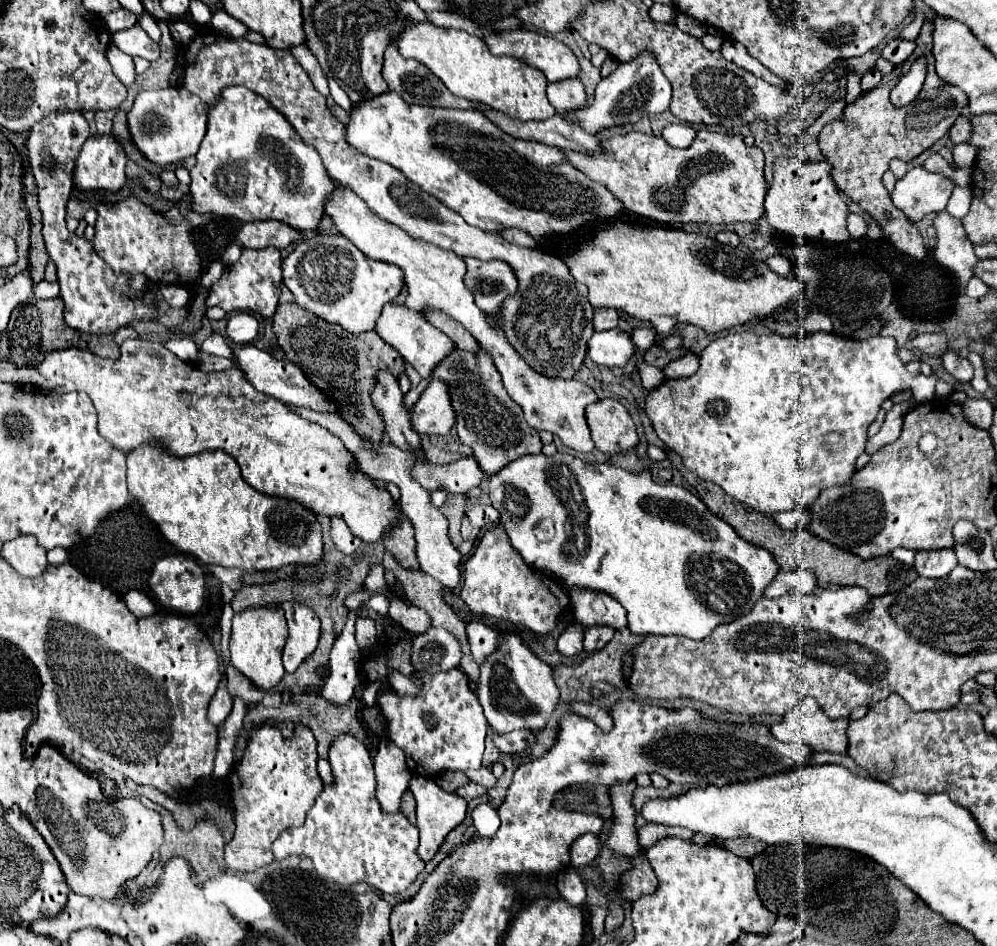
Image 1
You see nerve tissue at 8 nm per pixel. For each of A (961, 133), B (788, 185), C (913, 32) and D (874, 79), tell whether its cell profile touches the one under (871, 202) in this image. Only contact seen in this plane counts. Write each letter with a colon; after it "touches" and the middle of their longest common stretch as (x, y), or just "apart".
A: touches (954, 121)
B: touches (835, 181)
C: touches (919, 31)
D: touches (871, 89)

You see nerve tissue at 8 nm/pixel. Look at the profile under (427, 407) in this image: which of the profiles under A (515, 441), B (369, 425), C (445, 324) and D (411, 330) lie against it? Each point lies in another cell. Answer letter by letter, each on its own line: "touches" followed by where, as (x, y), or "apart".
A: touches (451, 399)
B: apart
C: apart
D: touches (421, 394)

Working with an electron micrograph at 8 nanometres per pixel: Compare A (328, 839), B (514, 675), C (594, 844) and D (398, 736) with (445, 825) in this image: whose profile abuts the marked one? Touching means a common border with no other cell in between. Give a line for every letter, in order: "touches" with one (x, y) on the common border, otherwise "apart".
A: touches (417, 845)
B: apart
C: apart
D: touches (424, 776)

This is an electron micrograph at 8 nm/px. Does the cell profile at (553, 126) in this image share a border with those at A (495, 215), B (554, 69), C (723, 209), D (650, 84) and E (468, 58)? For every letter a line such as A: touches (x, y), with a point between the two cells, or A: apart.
A: touches (515, 136)
B: apart
C: touches (588, 153)
D: touches (578, 126)
E: touches (519, 118)

